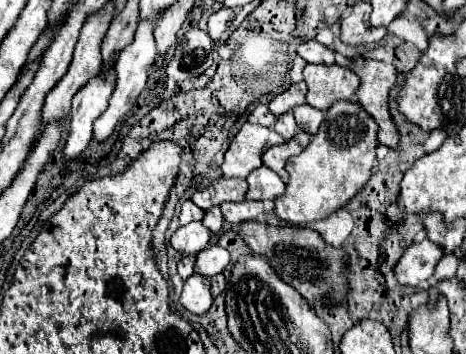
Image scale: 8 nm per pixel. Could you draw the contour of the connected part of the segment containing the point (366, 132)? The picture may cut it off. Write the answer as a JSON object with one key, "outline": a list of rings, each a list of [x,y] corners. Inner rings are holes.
{"outline":[[[335,101],[325,113],[319,133],[313,135],[307,149],[301,155],[291,157],[285,169],[289,173],[289,183],[283,197],[275,201],[275,211],[279,219],[301,225],[327,219],[333,211],[343,207],[363,185],[371,179],[371,169],[375,165],[379,125],[375,119],[353,101]]]}

